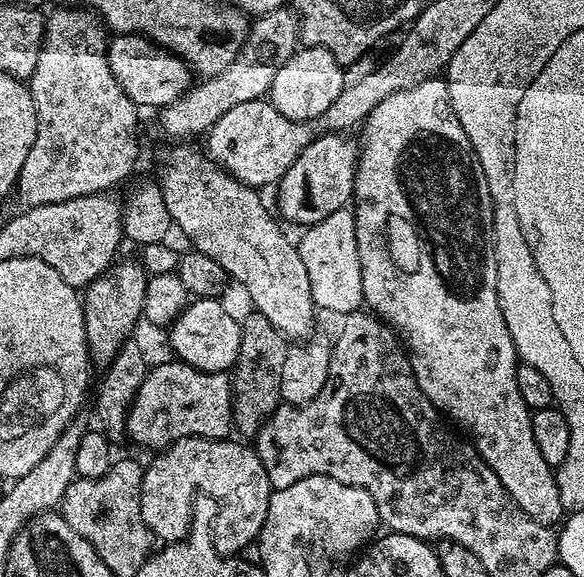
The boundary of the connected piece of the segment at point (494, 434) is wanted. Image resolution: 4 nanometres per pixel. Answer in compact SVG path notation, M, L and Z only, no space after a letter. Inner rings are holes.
M443 77L426 79L417 85L406 87L404 91L398 91L385 97L372 111L368 112L366 119L363 120L361 124L363 143L361 139L359 161L355 164L355 192L353 194L355 240L357 241L357 253L361 267L361 281L363 282L361 296L363 295L364 301L368 303L366 306L384 323L394 328L400 340L405 344L410 355L411 368L417 377L417 385L421 385L421 393L425 393L425 397L429 397L431 404L452 424L460 423L471 434L469 436L470 442L477 454L487 462L489 469L493 469L493 473L497 473L510 502L512 499L519 506L516 508L522 514L529 516L533 521L537 521L542 527L554 528L565 515L565 508L559 492L559 480L556 472L547 466L545 457L533 437L533 425L531 424L533 412L530 407L525 405L525 401L521 401L521 392L517 390L517 373L515 372L517 356L513 337L509 337L505 317L499 308L499 298L494 286L491 286L493 270L496 267L492 197L489 193L484 170L481 168L480 159L477 157L472 143L461 145L461 141L447 137L447 135L451 135L451 131L455 131L455 135L459 135L459 126L461 126L461 121L457 121L457 117L453 113L453 105L449 101L447 80ZM419 247L423 247L423 251L427 251L427 259L431 259L431 267L419 267Z

